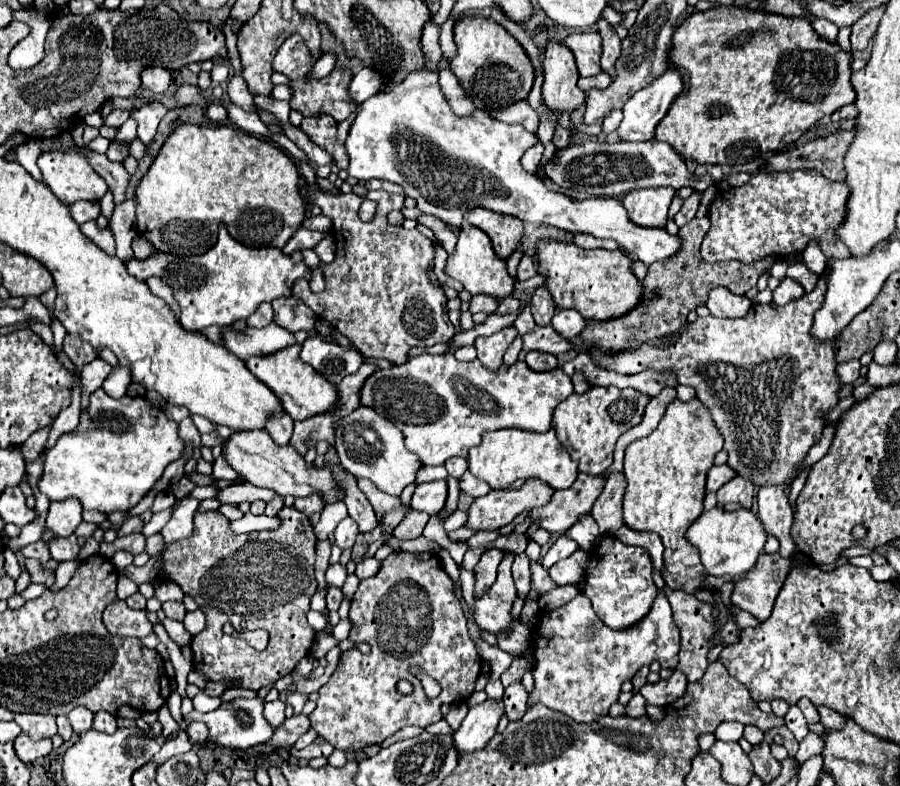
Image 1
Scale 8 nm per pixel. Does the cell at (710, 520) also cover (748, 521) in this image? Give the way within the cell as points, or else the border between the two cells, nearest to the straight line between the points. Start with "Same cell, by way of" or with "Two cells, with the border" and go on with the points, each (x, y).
Same cell, by way of (726, 523), (730, 535)

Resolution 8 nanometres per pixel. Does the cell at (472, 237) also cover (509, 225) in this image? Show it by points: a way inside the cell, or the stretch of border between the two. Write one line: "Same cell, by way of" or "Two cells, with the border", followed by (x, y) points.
Two cells, with the border (463, 221), (485, 232), (490, 237), (490, 242), (496, 256), (506, 261)

